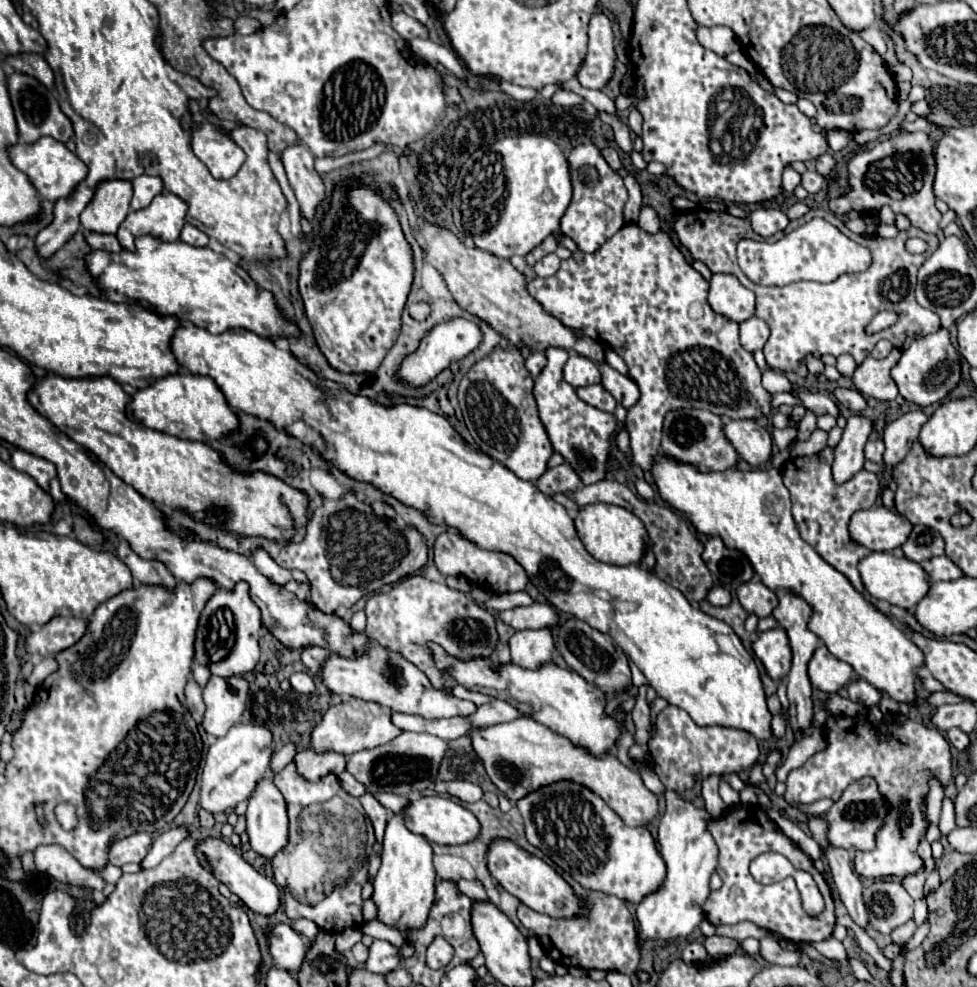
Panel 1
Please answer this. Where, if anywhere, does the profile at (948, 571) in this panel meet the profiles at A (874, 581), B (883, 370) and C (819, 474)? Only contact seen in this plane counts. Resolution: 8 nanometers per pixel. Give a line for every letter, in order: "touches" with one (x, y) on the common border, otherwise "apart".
A: touches (925, 572)
B: apart
C: apart

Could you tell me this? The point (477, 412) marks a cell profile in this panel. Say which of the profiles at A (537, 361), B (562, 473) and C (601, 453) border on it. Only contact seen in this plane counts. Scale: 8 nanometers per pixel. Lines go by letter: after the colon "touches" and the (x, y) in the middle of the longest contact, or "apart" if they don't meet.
A: touches (527, 370)
B: touches (541, 475)
C: touches (540, 419)

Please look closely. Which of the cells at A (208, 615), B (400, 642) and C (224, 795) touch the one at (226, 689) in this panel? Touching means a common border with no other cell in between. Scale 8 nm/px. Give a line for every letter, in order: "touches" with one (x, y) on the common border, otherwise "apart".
A: touches (229, 677)
B: apart
C: touches (227, 731)

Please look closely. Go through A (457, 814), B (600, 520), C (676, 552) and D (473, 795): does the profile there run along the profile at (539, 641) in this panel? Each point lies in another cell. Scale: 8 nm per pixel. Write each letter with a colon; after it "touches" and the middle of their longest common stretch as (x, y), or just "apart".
A: apart
B: apart
C: apart
D: apart

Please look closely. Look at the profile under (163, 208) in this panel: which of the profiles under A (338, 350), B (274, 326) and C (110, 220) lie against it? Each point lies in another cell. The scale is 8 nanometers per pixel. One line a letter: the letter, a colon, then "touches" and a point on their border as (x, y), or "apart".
A: apart
B: touches (149, 235)
C: touches (121, 222)

